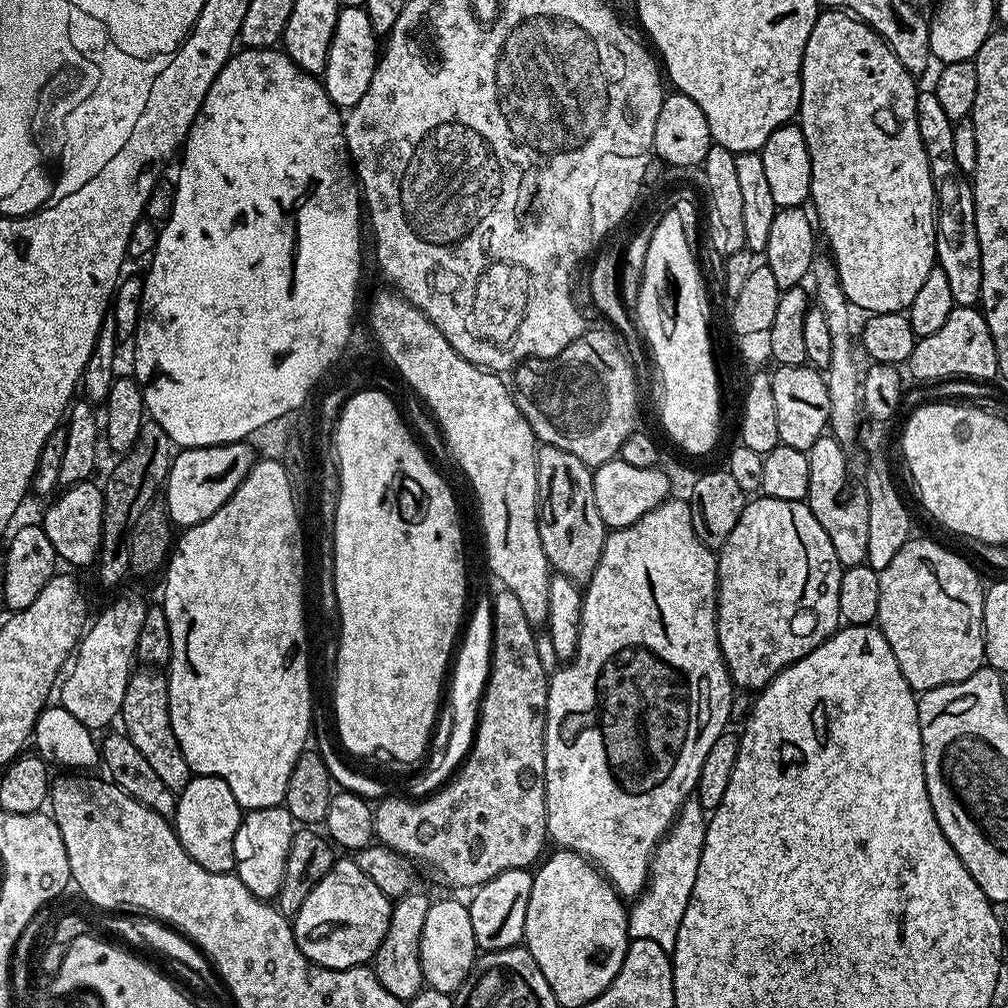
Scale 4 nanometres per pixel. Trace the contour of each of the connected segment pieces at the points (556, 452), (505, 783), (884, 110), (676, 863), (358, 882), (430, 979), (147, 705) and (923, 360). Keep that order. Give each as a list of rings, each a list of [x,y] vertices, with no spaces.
[[[545,444],[536,449],[536,477],[538,478],[538,534],[542,538],[542,550],[549,565],[559,575],[570,578],[575,584],[584,586],[591,580],[598,562],[602,558],[606,529],[602,514],[598,514],[598,502],[594,502],[593,469],[582,460],[558,446]]]
[[[500,590],[491,603],[492,663],[488,684],[480,700],[475,740],[468,755],[454,778],[431,795],[416,799],[404,794],[388,794],[375,805],[372,813],[375,839],[379,843],[417,865],[425,864],[433,868],[446,883],[467,890],[479,888],[506,870],[531,869],[541,859],[540,851],[548,840],[544,723],[550,676],[547,671],[544,673],[544,664],[536,653],[536,636],[532,633],[535,632],[534,626],[526,618],[518,598],[506,590]]]
[[[824,10],[816,17],[814,22],[814,30],[810,30],[810,38],[806,42],[806,50],[802,58],[802,66],[800,67],[800,110],[798,113],[798,123],[802,134],[806,138],[806,146],[810,154],[810,170],[812,171],[812,181],[810,182],[811,207],[816,207],[814,211],[815,219],[818,221],[819,231],[828,239],[827,247],[830,249],[830,255],[836,261],[836,269],[838,270],[838,278],[842,282],[842,290],[846,294],[849,305],[853,309],[861,308],[864,314],[875,314],[877,312],[904,312],[914,302],[914,294],[918,294],[918,289],[922,287],[922,282],[926,282],[926,274],[930,274],[930,270],[936,264],[936,186],[932,183],[932,175],[930,174],[930,166],[926,158],[926,150],[922,146],[922,138],[918,134],[918,118],[916,117],[916,97],[918,95],[918,87],[914,81],[913,73],[907,72],[902,66],[902,62],[898,62],[898,58],[893,54],[892,49],[888,47],[887,42],[880,37],[871,26],[862,20],[857,20],[855,16],[843,10]]]
[[[689,798],[680,808],[676,821],[660,843],[656,845],[656,851],[652,853],[652,863],[648,866],[648,882],[644,885],[643,892],[635,897],[628,913],[628,934],[632,940],[638,938],[650,938],[650,942],[658,942],[662,950],[671,954],[674,950],[674,942],[678,938],[678,926],[682,926],[682,914],[686,914],[686,902],[690,902],[690,894],[694,890],[694,878],[698,878],[698,862],[702,858],[702,846],[706,838],[709,817],[706,809],[694,798]]]
[[[337,859],[330,866],[322,879],[306,894],[306,902],[302,902],[302,910],[298,910],[291,921],[292,937],[298,942],[298,950],[312,964],[321,968],[359,968],[373,959],[382,942],[386,938],[386,930],[390,926],[390,914],[393,901],[362,870],[358,870],[355,859]]]
[[[433,899],[426,910],[426,922],[422,922],[420,935],[420,961],[425,985],[454,994],[466,982],[477,955],[474,926],[470,926],[467,903],[463,899]]]
[[[152,666],[137,667],[128,679],[119,719],[124,720],[124,735],[130,738],[130,742],[134,742],[134,746],[138,746],[146,762],[150,762],[150,767],[158,773],[158,778],[162,778],[162,783],[170,786],[172,792],[179,794],[188,784],[190,769],[170,726],[167,675]]]
[[[953,307],[950,318],[935,334],[919,337],[906,361],[906,368],[912,371],[916,380],[951,381],[963,378],[969,381],[988,382],[997,375],[996,351],[994,338],[990,334],[990,326],[986,326],[986,318],[979,307]]]

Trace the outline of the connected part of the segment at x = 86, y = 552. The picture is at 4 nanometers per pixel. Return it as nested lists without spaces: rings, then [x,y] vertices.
[[[87,480],[82,483],[69,485],[46,510],[44,518],[40,520],[40,525],[44,533],[54,546],[57,557],[64,563],[70,562],[74,566],[93,565],[97,559],[98,551],[103,536],[103,508],[104,493],[103,489],[94,484],[94,481]]]

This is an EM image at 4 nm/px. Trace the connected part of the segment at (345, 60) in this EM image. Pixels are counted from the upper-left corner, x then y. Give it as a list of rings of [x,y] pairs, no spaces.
[[[341,8],[338,14],[338,24],[334,26],[334,36],[330,42],[330,52],[326,58],[326,70],[322,77],[322,83],[326,94],[336,103],[341,110],[351,110],[358,102],[362,102],[362,94],[370,90],[370,82],[376,73],[378,63],[378,37],[376,31],[370,26],[368,21],[368,11],[362,8]]]

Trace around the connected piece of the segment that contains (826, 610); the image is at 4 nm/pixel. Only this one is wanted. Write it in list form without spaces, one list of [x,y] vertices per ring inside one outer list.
[[[760,494],[745,503],[742,518],[719,548],[716,562],[716,637],[737,689],[765,688],[786,665],[810,654],[835,634],[842,624],[838,610],[841,571],[838,554],[834,554],[822,522],[814,518],[805,501]]]

